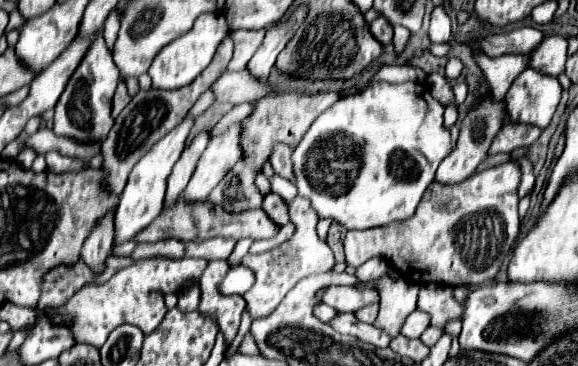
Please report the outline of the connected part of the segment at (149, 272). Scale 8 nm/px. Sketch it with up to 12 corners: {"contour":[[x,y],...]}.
{"contour":[[146,258],[80,288],[50,316],[100,348],[116,326],[150,334],[164,296],[196,286],[206,260]]}

